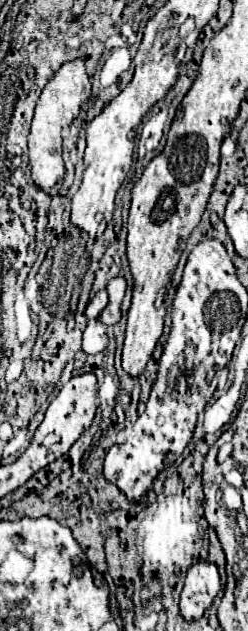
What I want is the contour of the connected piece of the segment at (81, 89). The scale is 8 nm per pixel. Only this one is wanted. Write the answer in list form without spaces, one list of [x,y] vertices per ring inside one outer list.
[[[73,59],[61,65],[61,69],[49,79],[45,85],[43,93],[39,95],[37,107],[35,107],[35,117],[31,123],[31,133],[29,133],[29,161],[31,161],[31,173],[33,181],[41,189],[53,187],[59,179],[65,175],[63,159],[61,159],[61,131],[63,127],[71,125],[73,119],[77,117],[83,101],[91,97],[91,79],[85,71],[85,61],[83,59]]]

